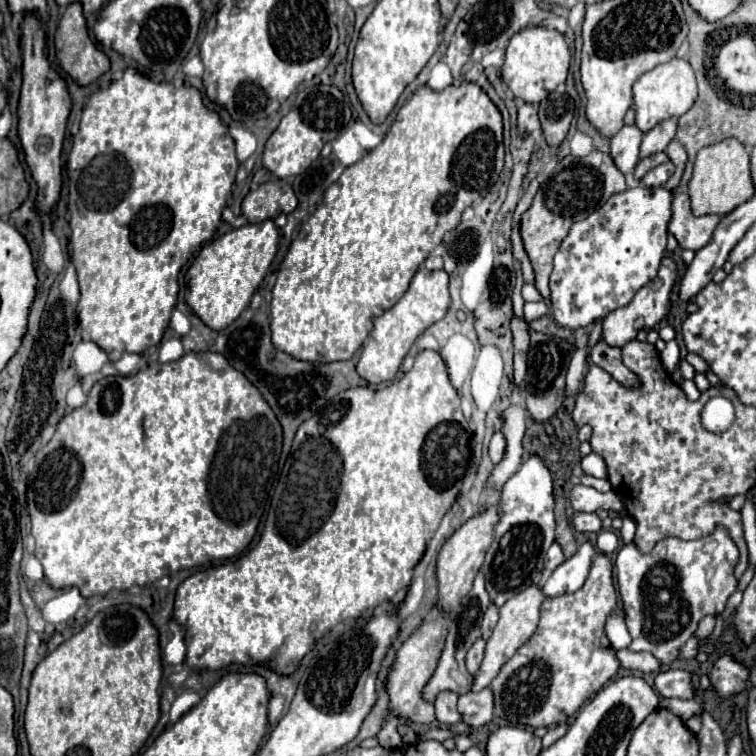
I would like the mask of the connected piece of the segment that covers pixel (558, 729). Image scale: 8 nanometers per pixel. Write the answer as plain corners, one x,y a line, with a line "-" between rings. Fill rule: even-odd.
560,723
560,725
550,727
548,733
546,733
544,739
542,739
542,745
544,745
544,747
550,747
550,745
556,743
562,735
566,735
566,731
568,731
568,725
566,725
566,723

